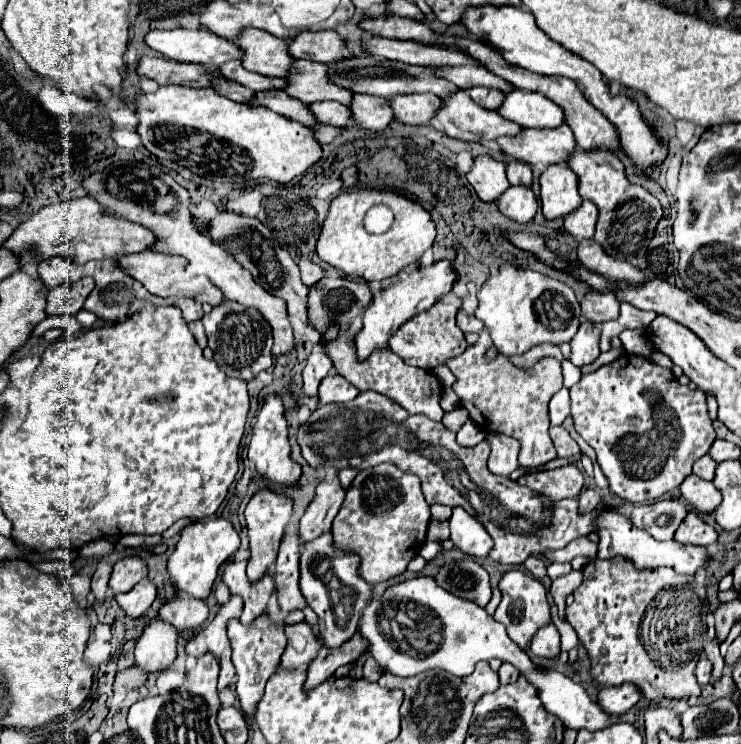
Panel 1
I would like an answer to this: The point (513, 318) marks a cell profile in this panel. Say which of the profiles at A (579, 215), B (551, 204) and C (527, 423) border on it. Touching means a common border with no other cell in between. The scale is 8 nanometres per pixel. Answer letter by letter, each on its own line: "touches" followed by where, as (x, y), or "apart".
A: apart
B: apart
C: touches (490, 335)

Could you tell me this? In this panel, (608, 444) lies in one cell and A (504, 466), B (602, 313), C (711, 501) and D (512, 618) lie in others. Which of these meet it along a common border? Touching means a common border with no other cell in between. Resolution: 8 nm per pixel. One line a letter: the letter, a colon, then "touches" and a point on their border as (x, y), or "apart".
A: apart
B: apart
C: touches (683, 481)
D: apart

